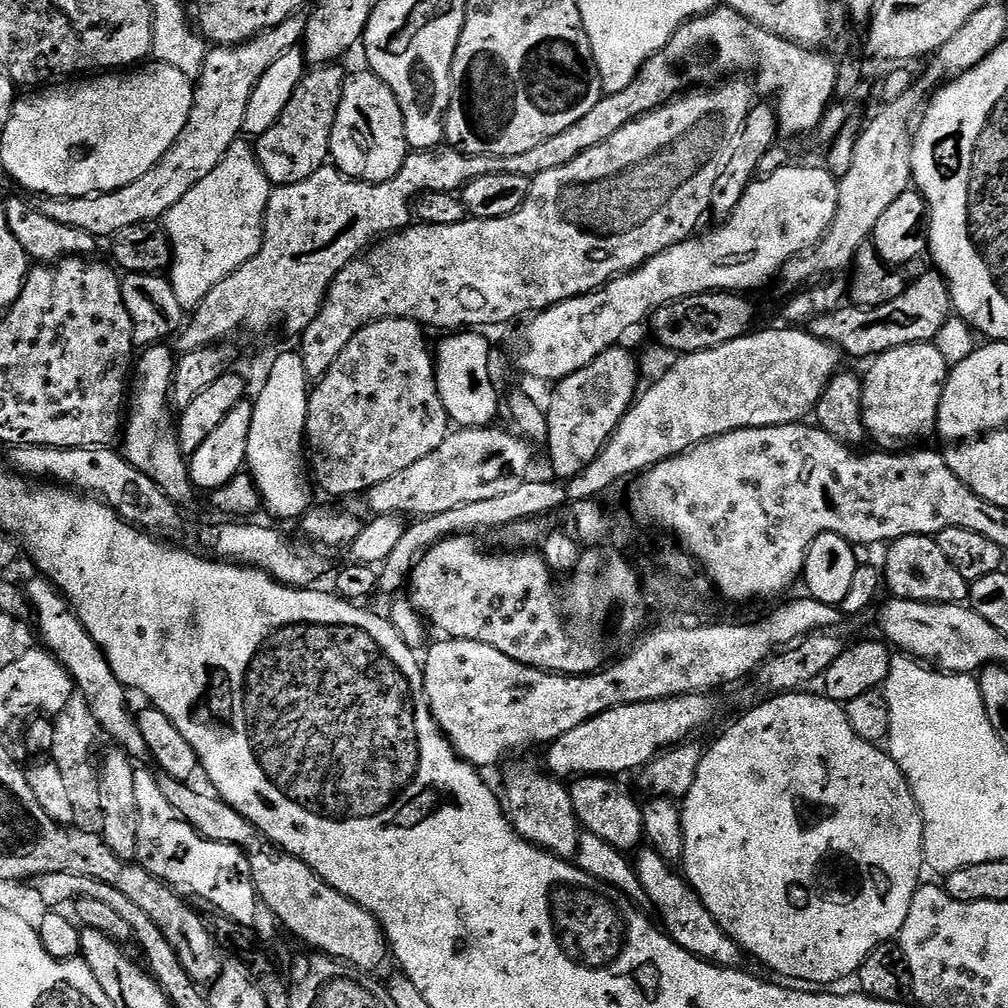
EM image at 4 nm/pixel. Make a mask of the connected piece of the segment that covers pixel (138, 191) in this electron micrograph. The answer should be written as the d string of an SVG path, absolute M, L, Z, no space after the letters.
M297 14L286 18L273 28L259 32L253 40L244 44L216 46L207 53L205 65L200 76L194 80L196 93L190 110L190 118L186 118L186 126L182 134L162 154L162 158L142 178L130 182L130 186L122 186L113 192L102 192L94 196L69 196L67 198L44 198L38 207L46 218L54 218L54 222L62 222L62 226L74 226L74 230L86 230L86 234L97 238L111 238L118 230L126 230L126 226L138 226L138 222L151 220L163 221L165 214L179 202L186 193L194 190L224 155L230 150L234 141L241 139L244 132L246 106L250 106L250 94L254 94L254 86L286 54L297 47L304 39L304 31L308 25L303 15Z

